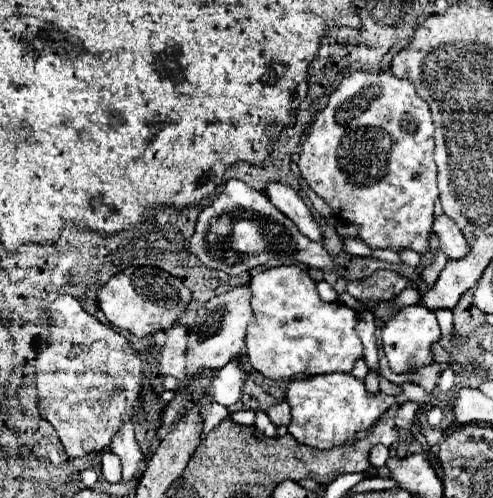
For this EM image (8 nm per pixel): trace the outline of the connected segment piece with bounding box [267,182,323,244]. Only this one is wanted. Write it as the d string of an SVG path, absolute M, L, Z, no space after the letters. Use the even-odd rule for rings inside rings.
M269 182L267 186L267 196L269 200L275 204L277 210L281 210L289 220L293 220L293 224L309 238L315 240L319 244L323 244L323 232L317 224L317 220L313 218L311 210L307 208L307 204L303 202L303 198L287 184L281 182Z

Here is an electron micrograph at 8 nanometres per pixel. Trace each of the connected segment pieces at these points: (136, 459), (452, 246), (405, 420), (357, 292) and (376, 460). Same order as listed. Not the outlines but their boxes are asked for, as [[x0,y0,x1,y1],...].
[[111,424,143,482],[433,214,471,260],[395,402,419,430],[347,270,409,302],[369,446,389,468]]

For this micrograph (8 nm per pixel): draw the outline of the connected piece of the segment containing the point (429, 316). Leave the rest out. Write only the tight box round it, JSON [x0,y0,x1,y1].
[383,306,439,374]

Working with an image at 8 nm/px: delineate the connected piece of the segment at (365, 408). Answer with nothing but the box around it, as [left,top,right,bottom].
[287,372,397,448]

